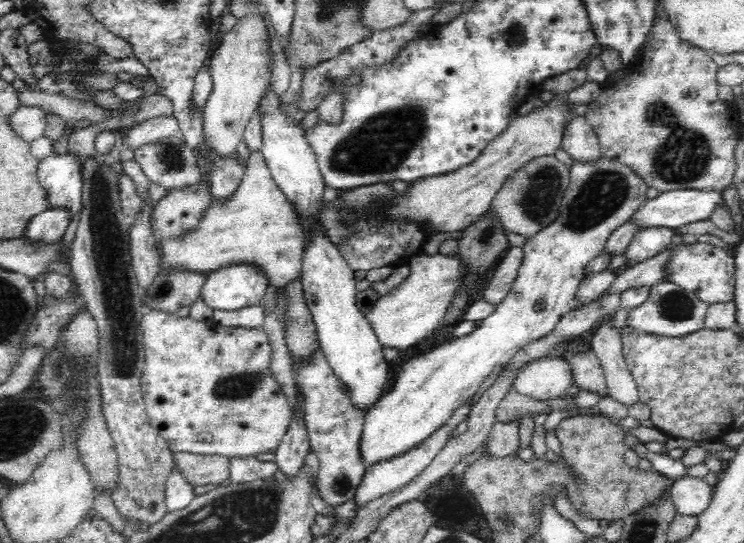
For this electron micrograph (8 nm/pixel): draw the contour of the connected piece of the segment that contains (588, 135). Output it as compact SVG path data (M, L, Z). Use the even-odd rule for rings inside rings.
M584 116L577 118L567 127L562 138L563 148L574 161L594 161L603 156L599 140Z

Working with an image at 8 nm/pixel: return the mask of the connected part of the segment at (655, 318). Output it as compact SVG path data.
M672 281L660 282L660 284L650 287L648 300L644 304L629 310L627 326L639 334L646 332L658 336L685 336L703 328L708 305L707 302L700 300L696 293L686 290Z

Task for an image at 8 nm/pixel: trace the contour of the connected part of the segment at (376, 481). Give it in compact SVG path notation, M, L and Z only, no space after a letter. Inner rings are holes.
M462 404L456 412L452 412L452 418L450 418L444 426L440 427L440 430L436 430L432 436L426 438L418 448L412 448L412 450L406 452L404 456L398 456L398 458L392 458L392 460L384 460L384 462L380 462L380 464L374 464L374 466L366 468L361 483L358 485L357 492L352 498L356 512L360 510L360 508L364 508L366 504L378 500L380 496L390 494L390 492L402 488L402 486L406 486L406 483L410 482L410 480L418 478L418 476L424 472L424 469L430 466L434 457L442 450L452 429L464 421L468 413L468 405Z

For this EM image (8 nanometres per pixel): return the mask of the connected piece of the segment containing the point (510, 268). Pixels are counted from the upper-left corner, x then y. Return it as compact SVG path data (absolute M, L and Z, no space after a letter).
M511 246L501 260L496 263L497 270L482 292L481 299L484 302L496 306L510 292L522 255L520 247Z

